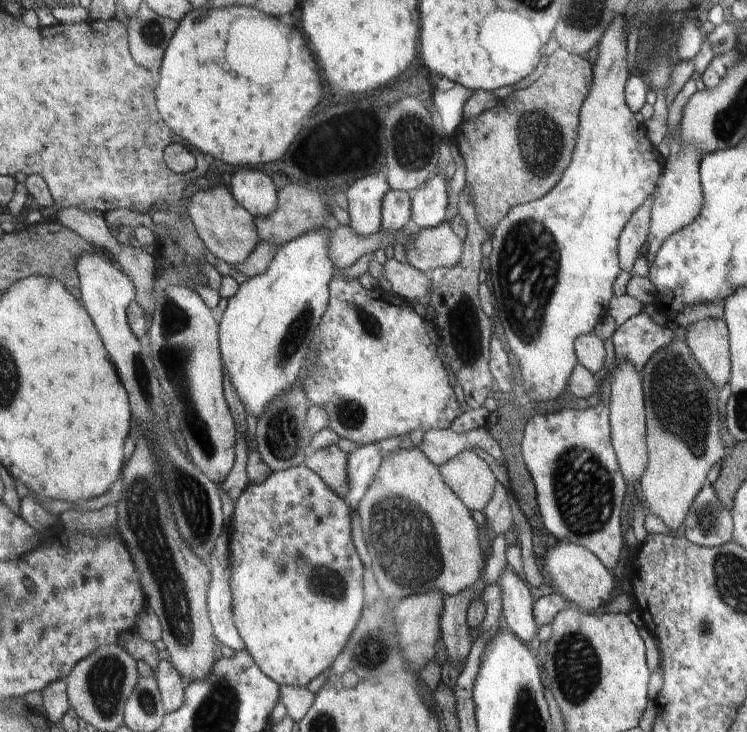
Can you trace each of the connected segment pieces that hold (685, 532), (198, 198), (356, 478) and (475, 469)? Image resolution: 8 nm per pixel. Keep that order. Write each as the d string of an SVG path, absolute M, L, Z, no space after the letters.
M709 482L693 497L678 535L700 547L716 547L731 541L730 511L721 504Z
M215 183L209 186L209 189L197 190L189 198L188 213L211 258L220 258L227 264L235 266L249 258L260 242L253 213L240 204L225 183Z
M378 444L363 445L349 454L348 481L350 493L344 497L353 512L357 512L367 488L374 481L377 471L380 469L384 452Z
M463 451L441 466L440 471L444 481L471 511L484 512L498 482L493 470L481 456L474 451Z

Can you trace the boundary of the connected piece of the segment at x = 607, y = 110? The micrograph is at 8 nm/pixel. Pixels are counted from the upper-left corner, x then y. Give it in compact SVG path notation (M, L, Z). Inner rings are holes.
M617 15L616 18L612 20L607 30L601 35L600 41L597 44L597 57L591 64L592 79L584 98L584 104L580 110L579 136L568 164L569 172L565 172L565 180L561 180L561 184L557 184L547 195L543 195L540 199L535 199L528 203L521 203L513 207L512 210L509 211L509 214L496 226L491 238L494 247L492 254L488 256L488 262L490 264L488 280L491 282L492 291L496 296L498 316L504 327L504 334L508 339L511 352L515 353L515 356L520 360L522 387L526 395L536 403L547 402L549 400L555 401L559 398L559 394L565 390L565 384L568 384L568 380L578 361L575 353L575 340L579 338L580 335L593 332L597 320L605 317L607 303L613 296L611 293L611 284L613 284L613 280L615 280L615 277L620 272L616 251L618 236L633 212L635 212L635 210L642 205L642 202L654 192L657 177L662 169L661 156L657 153L656 148L651 142L649 142L649 139L647 137L645 138L646 128L635 121L633 113L625 104L624 84L627 78L629 78L630 70L627 69L627 63L625 63L623 26L623 16Z

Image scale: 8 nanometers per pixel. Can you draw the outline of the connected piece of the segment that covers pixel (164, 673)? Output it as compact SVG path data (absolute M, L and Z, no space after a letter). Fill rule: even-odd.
M161 659L154 670L154 676L160 686L162 700L167 713L179 710L186 699L186 687L182 674L170 661Z

